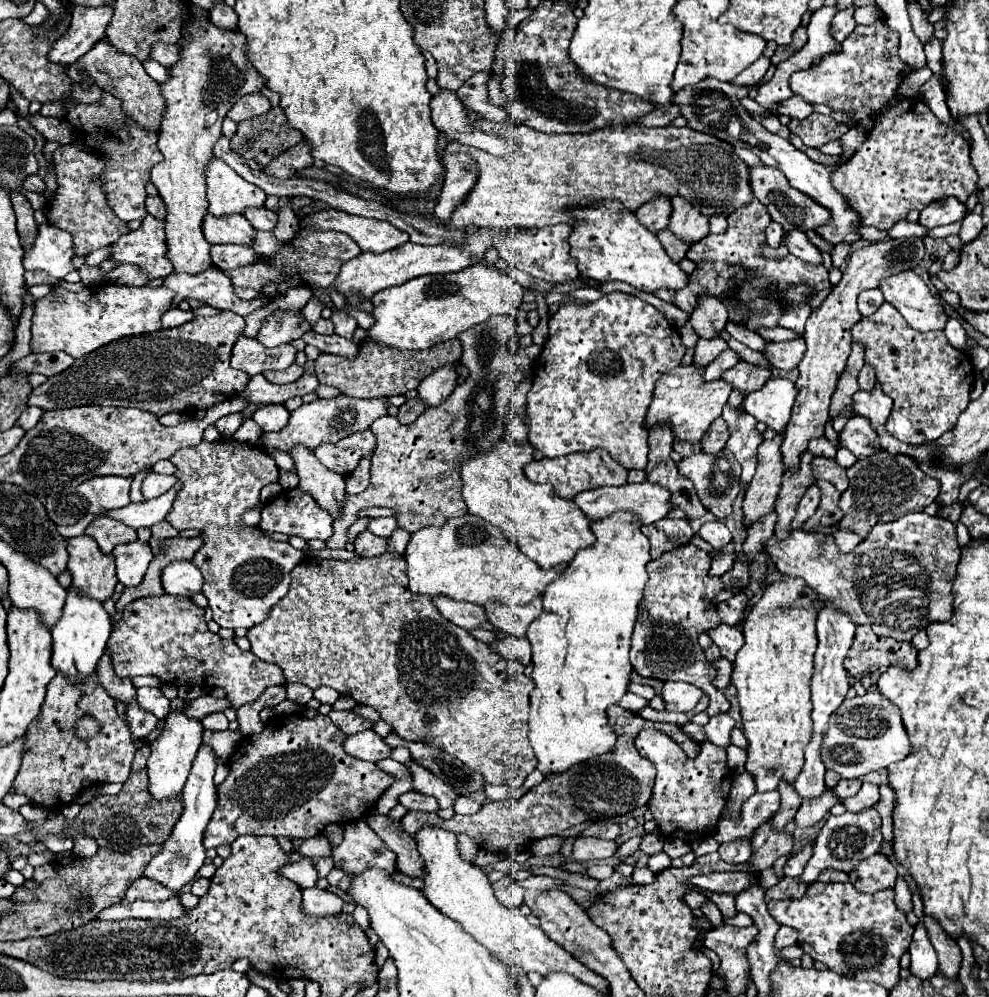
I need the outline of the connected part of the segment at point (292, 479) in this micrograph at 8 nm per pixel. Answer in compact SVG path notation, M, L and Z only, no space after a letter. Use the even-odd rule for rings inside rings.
M292 470L289 472L280 472L279 483L286 490L292 490L293 488L296 488L299 483L297 471Z

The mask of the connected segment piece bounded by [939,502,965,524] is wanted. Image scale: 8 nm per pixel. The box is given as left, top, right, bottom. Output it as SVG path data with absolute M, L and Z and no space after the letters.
M955 502L953 506L945 506L945 508L941 508L939 510L939 514L943 516L943 518L947 518L947 520L951 520L953 524L957 524L959 522L959 516L963 514L963 502Z

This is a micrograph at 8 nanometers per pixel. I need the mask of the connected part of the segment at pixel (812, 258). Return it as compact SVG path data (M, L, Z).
M793 230L787 234L787 246L789 246L789 252L795 254L799 260L803 260L805 264L823 264L823 256L821 256L821 250L815 248L805 232L801 230Z

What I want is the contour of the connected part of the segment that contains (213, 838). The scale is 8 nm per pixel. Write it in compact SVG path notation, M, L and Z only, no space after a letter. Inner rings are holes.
M303 714L275 716L271 718L261 734L253 734L241 740L237 750L231 754L229 776L217 786L217 808L205 828L205 848L217 848L231 844L241 834L257 836L287 836L287 838L311 838L323 834L329 824L349 824L369 816L383 792L395 782L395 778L375 764L355 760L343 750L345 734L327 718L307 718Z

